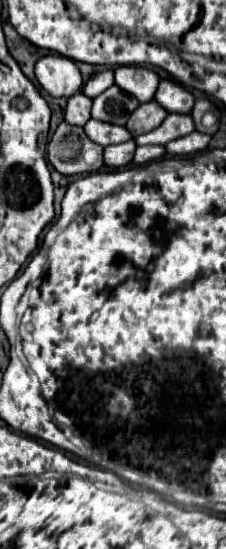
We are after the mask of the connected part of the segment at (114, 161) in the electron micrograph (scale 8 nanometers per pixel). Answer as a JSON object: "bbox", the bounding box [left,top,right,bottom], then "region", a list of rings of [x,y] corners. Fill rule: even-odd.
{"bbox":[105,140,137,168],"region":[[[127,140],[121,144],[111,144],[105,148],[105,164],[113,166],[113,168],[121,168],[121,166],[129,166],[133,162],[137,144],[135,140]]]}

